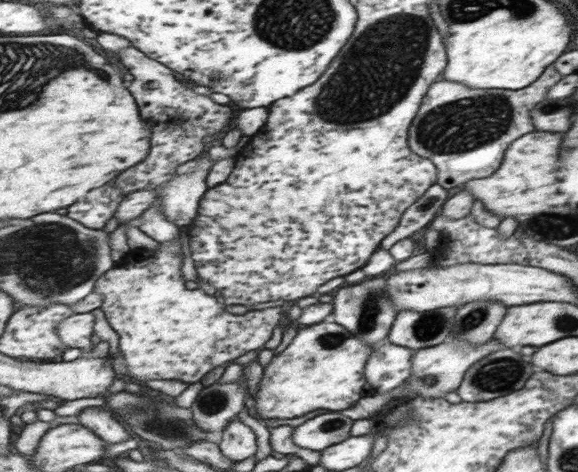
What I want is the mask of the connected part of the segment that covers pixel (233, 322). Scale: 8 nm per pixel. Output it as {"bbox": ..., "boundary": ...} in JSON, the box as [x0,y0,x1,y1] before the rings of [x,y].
{"bbox":[95,238,284,382],"boundary":[[[180,238],[172,242],[160,243],[157,249],[141,251],[142,257],[130,264],[121,263],[110,269],[98,280],[95,292],[102,298],[101,310],[112,326],[112,329],[122,336],[122,352],[128,360],[130,372],[142,380],[184,380],[184,382],[200,382],[214,368],[233,362],[236,358],[256,351],[272,338],[272,332],[284,318],[284,308],[269,307],[261,310],[247,311],[244,314],[232,314],[216,300],[208,296],[204,290],[190,290],[186,278],[182,276],[182,244]]]}

